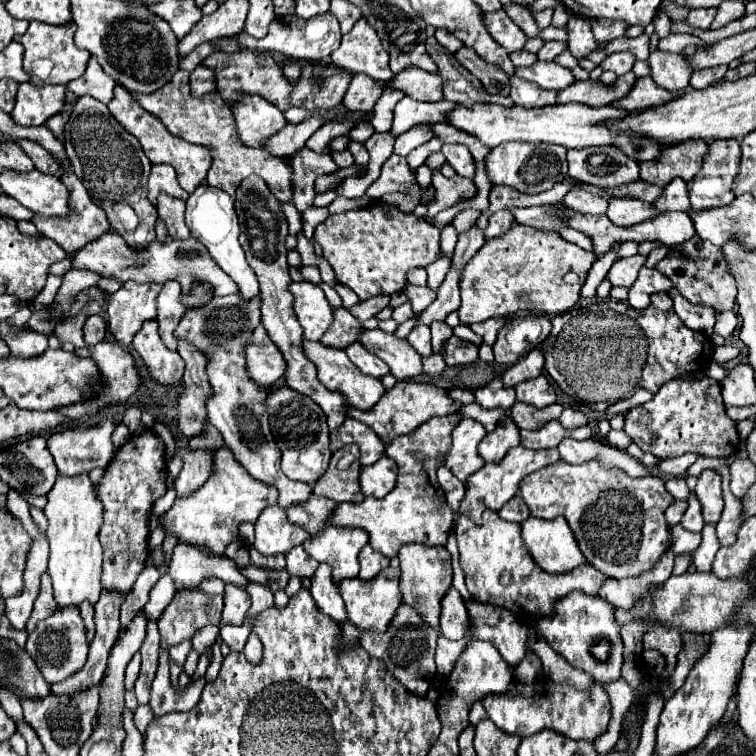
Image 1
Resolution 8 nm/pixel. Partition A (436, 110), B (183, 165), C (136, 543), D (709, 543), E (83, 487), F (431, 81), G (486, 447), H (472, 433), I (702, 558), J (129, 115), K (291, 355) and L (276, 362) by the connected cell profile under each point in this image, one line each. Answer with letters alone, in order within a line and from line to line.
A
B J
C
D I
E
F
G
H
K
L

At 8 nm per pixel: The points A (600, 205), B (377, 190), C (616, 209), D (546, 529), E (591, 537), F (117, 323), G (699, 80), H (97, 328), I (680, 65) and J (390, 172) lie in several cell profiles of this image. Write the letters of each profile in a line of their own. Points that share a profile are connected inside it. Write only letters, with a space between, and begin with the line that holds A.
A
B J
C
D
E
F
G
H
I

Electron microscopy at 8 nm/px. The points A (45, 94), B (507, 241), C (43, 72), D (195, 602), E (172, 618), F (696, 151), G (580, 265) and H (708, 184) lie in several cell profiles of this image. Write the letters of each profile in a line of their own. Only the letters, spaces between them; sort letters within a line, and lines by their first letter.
A
B G
C
D E
F
H

